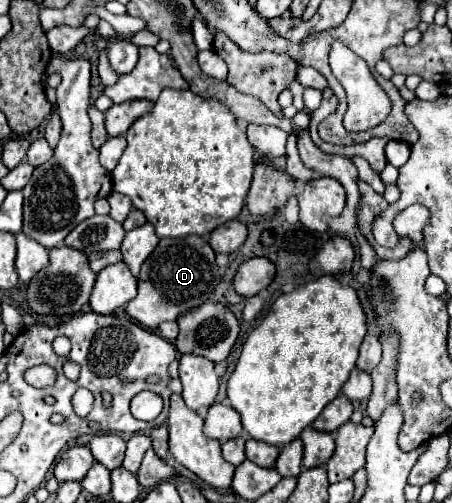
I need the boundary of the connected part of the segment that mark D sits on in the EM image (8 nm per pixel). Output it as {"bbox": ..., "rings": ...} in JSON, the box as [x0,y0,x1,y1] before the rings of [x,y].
{"bbox":[127,236,221,330],"rings":[[[203,236],[187,238],[163,238],[151,256],[143,262],[137,276],[139,292],[135,300],[127,304],[127,314],[141,322],[149,330],[157,330],[165,320],[177,320],[177,316],[207,302],[209,294],[221,282],[215,252]]]}

